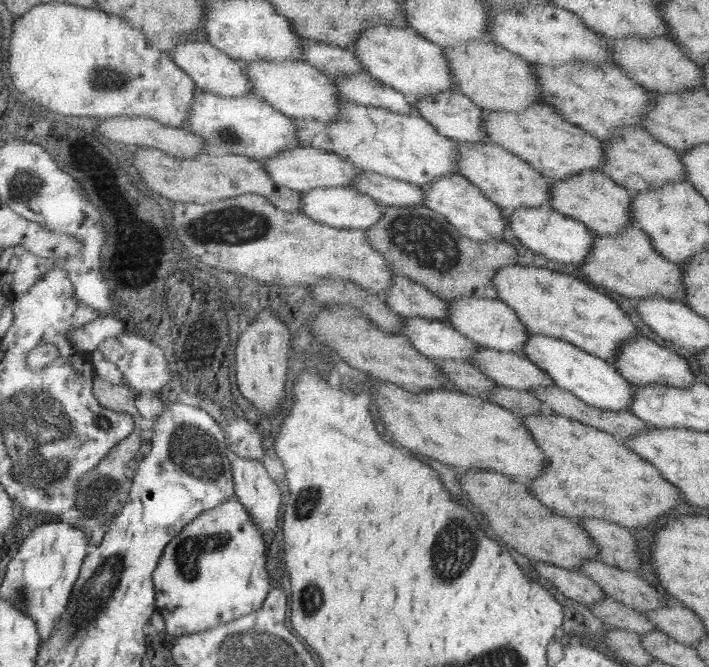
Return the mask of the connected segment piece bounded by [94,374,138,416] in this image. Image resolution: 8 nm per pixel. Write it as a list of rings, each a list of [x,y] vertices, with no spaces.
[[[97,374],[94,390],[99,402],[105,408],[117,412],[126,412],[126,414],[133,416],[138,413],[137,406],[135,406],[136,391],[128,384],[113,384]]]

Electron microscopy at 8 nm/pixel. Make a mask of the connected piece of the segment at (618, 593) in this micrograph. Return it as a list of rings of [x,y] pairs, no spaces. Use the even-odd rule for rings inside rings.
[[[597,560],[587,561],[581,571],[598,582],[609,598],[618,600],[639,612],[646,613],[651,609],[666,606],[663,595],[651,586],[651,582],[643,580],[636,571],[628,568],[619,570]]]

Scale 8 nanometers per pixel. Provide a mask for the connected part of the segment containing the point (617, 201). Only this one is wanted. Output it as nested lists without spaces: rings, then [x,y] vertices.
[[[584,170],[581,174],[566,178],[565,180],[557,179],[552,185],[552,199],[549,208],[569,215],[578,221],[584,222],[595,234],[617,236],[624,228],[632,224],[632,202],[635,192],[621,186],[614,181],[607,173],[599,171]]]

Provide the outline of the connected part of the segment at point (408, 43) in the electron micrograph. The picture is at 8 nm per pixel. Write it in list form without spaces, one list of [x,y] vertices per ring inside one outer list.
[[[374,26],[360,34],[353,51],[362,60],[364,72],[403,93],[408,100],[457,90],[445,48],[431,42],[413,28]]]

